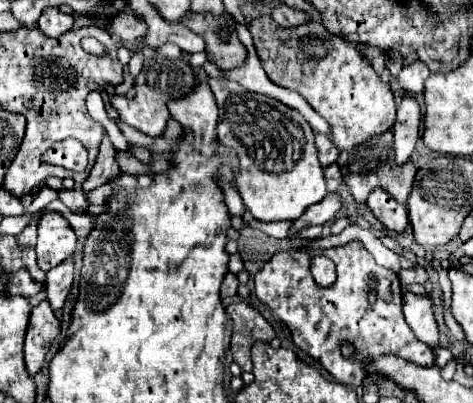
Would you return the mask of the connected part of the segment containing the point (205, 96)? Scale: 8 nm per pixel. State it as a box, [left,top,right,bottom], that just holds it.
[168,69,218,155]

